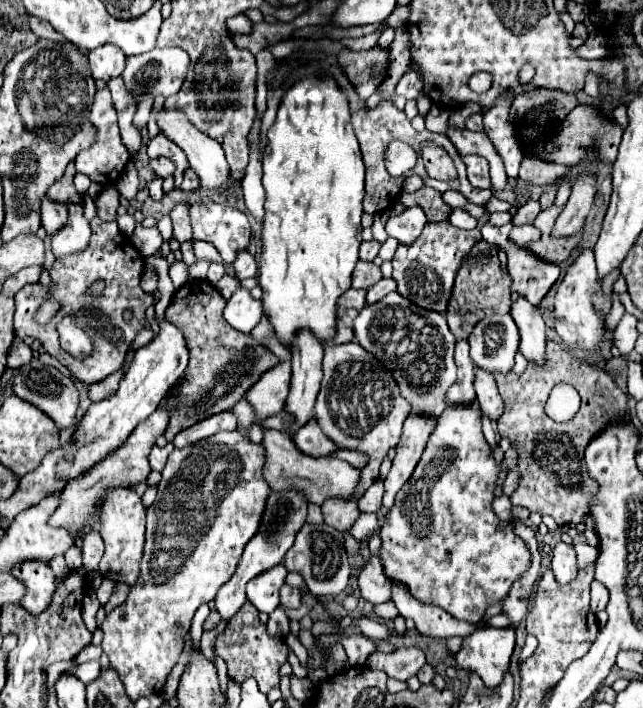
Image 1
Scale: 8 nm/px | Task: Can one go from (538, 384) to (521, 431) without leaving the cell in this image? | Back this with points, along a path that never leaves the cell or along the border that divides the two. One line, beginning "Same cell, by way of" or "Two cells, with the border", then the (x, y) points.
Same cell, by way of (523, 416)

